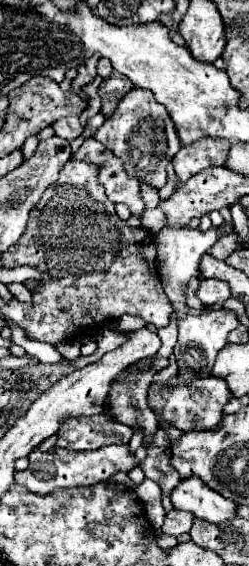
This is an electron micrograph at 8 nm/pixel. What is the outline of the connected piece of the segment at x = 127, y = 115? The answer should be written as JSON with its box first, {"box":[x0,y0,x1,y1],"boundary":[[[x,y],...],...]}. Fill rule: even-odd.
{"box":[94,88,180,188],"boundary":[[[132,88],[116,106],[110,118],[98,128],[94,138],[106,144],[118,158],[122,158],[128,174],[138,176],[140,182],[146,182],[154,188],[162,188],[168,180],[166,166],[180,150],[178,134],[174,132],[174,124],[170,114],[162,104],[154,100],[154,94],[146,88]]]}

